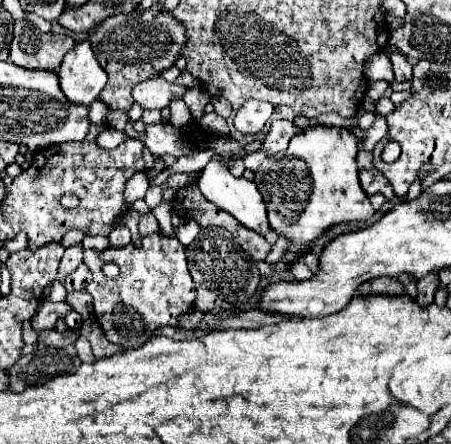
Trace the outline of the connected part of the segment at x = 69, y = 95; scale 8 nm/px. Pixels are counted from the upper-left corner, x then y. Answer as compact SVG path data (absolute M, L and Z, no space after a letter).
M81 42L67 52L57 76L65 98L81 106L91 106L107 84L107 74L95 60L89 42Z

